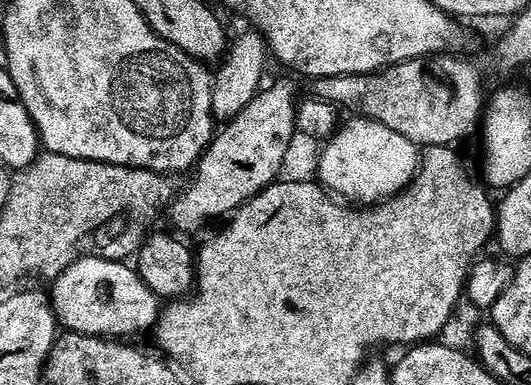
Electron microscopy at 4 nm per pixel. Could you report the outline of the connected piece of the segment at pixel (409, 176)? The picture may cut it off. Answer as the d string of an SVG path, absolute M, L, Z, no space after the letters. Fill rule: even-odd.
M353 117L320 148L320 186L353 205L376 205L400 195L419 170L419 149L407 137L374 119ZM342 195L342 196L341 196Z

